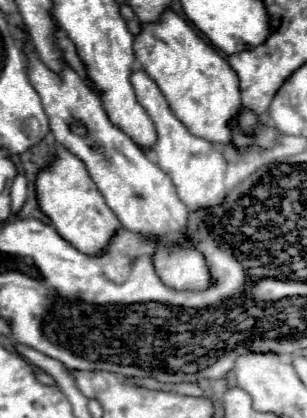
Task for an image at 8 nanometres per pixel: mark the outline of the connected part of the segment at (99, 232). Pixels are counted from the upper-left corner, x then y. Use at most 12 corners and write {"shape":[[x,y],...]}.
{"shape":[[66,148],[36,176],[56,232],[98,254],[120,220]]}

